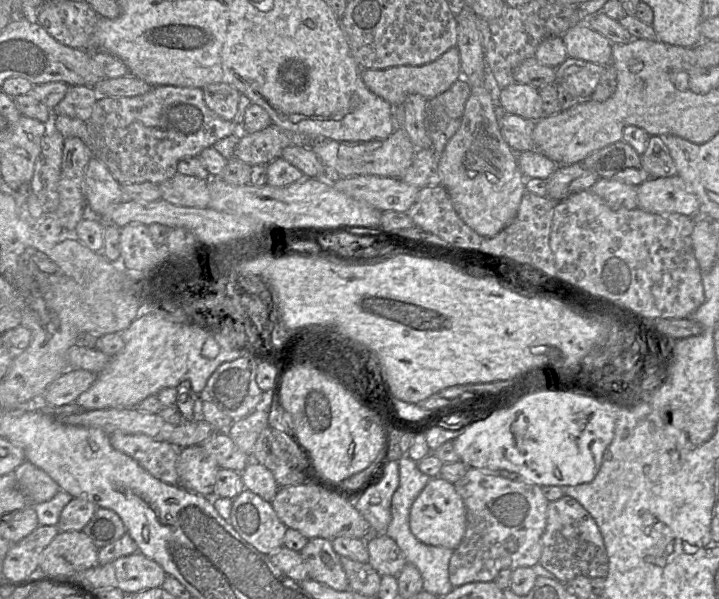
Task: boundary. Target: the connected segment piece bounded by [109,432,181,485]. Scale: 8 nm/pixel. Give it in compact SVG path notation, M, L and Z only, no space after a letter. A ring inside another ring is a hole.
M114 432L109 436L114 449L132 457L152 476L164 483L179 485L176 465L181 448L144 434Z

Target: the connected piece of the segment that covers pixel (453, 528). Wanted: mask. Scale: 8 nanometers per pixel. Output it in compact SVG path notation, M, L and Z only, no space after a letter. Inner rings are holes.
M431 477L410 508L409 526L420 542L455 550L463 539L467 520L463 500L454 485L442 478Z

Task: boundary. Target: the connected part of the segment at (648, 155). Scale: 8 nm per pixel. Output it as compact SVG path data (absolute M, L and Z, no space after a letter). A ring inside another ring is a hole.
M651 136L646 151L641 155L641 164L650 178L664 178L677 175L675 163L663 136Z

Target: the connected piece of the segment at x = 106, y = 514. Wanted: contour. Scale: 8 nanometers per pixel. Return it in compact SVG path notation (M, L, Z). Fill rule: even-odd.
M98 507L82 531L100 549L127 533L120 516L113 510Z

